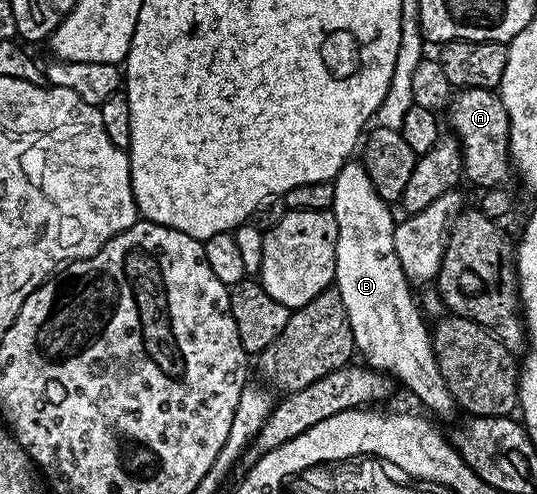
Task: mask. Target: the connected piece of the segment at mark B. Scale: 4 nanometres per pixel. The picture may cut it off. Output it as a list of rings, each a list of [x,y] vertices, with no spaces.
[[[360,162],[345,164],[344,169],[331,183],[334,186],[334,202],[330,211],[338,222],[334,287],[342,298],[342,306],[346,306],[355,351],[365,356],[363,359],[367,367],[387,372],[403,387],[405,384],[429,408],[427,411],[433,417],[454,415],[458,412],[456,399],[450,394],[438,370],[429,325],[424,325],[424,320],[412,301],[413,285],[405,278],[402,266],[398,262],[398,254],[394,250],[394,219],[392,220],[392,212],[388,209],[391,208],[389,201],[383,200],[374,190],[374,182],[370,182],[370,174],[366,174],[364,165]]]

